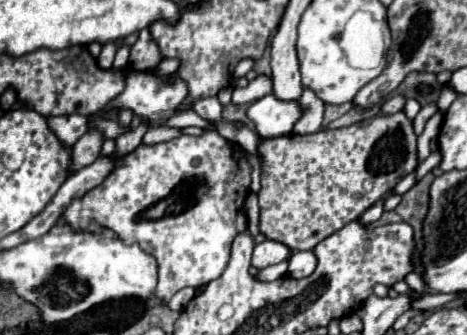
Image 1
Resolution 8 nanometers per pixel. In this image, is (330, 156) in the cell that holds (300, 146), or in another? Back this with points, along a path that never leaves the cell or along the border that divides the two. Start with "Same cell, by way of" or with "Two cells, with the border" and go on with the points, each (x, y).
Same cell, by way of (316, 153)

